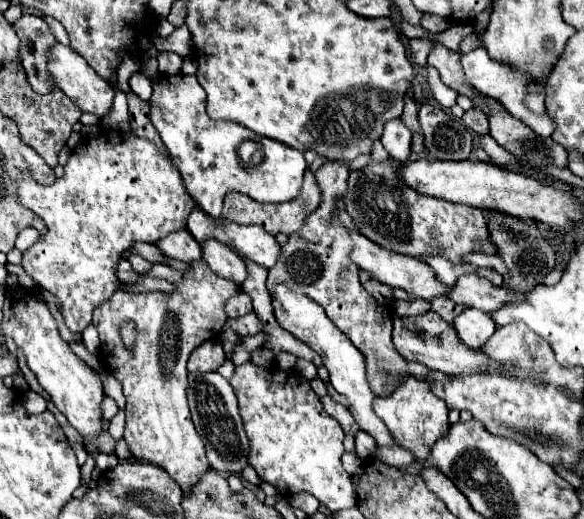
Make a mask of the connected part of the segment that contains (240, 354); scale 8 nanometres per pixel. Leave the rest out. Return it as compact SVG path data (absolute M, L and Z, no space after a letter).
M238 340L236 346L234 346L234 350L232 350L232 362L238 366L238 364L244 364L248 360L250 360L250 352L242 346L242 340Z

